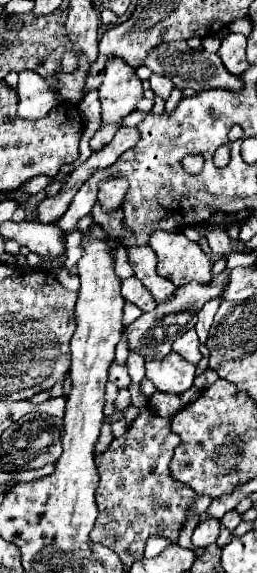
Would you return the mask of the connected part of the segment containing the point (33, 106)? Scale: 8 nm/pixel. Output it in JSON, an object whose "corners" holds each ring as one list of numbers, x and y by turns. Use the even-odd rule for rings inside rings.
{"corners":[[33,71,19,73,17,97,19,97,17,113,23,119,43,119,47,117,47,113,51,113,51,109,61,105,59,93,49,89,45,79]]}

